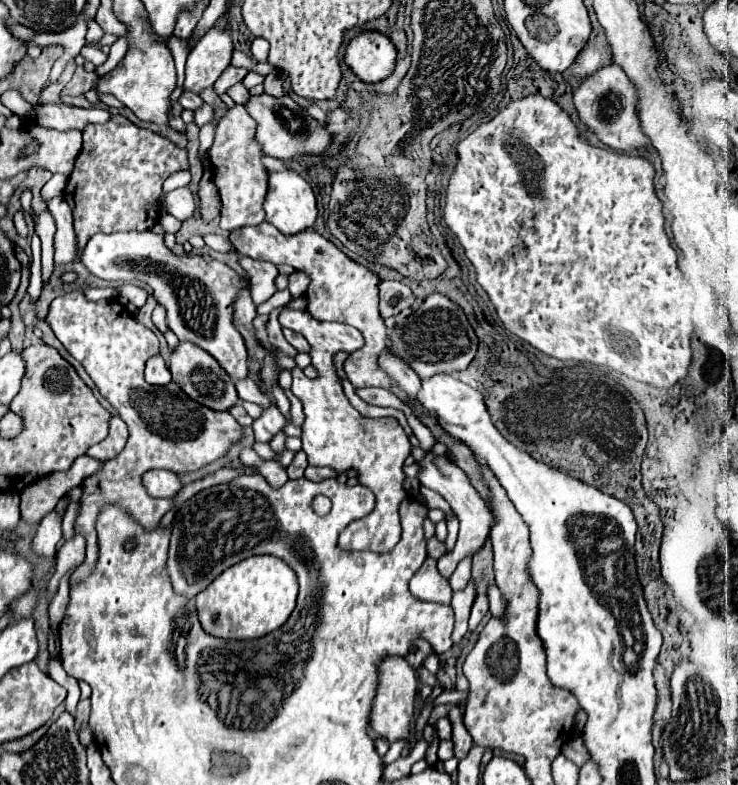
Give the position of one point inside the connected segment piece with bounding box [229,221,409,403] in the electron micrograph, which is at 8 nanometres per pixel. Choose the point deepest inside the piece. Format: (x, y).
(342, 290)

